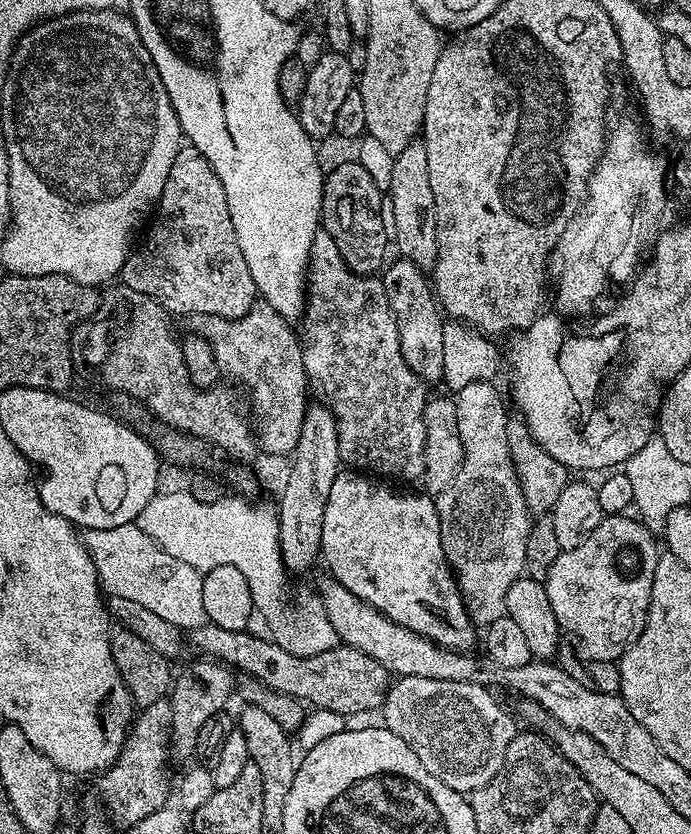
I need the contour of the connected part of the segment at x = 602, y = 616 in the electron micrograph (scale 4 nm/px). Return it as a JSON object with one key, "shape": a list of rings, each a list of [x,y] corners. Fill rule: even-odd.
{"shape":[[[605,516],[586,542],[561,551],[543,581],[561,629],[576,637],[580,647],[595,660],[619,661],[642,634],[648,617],[654,566],[658,566],[662,552],[657,537],[652,537],[653,529],[630,517]]]}

